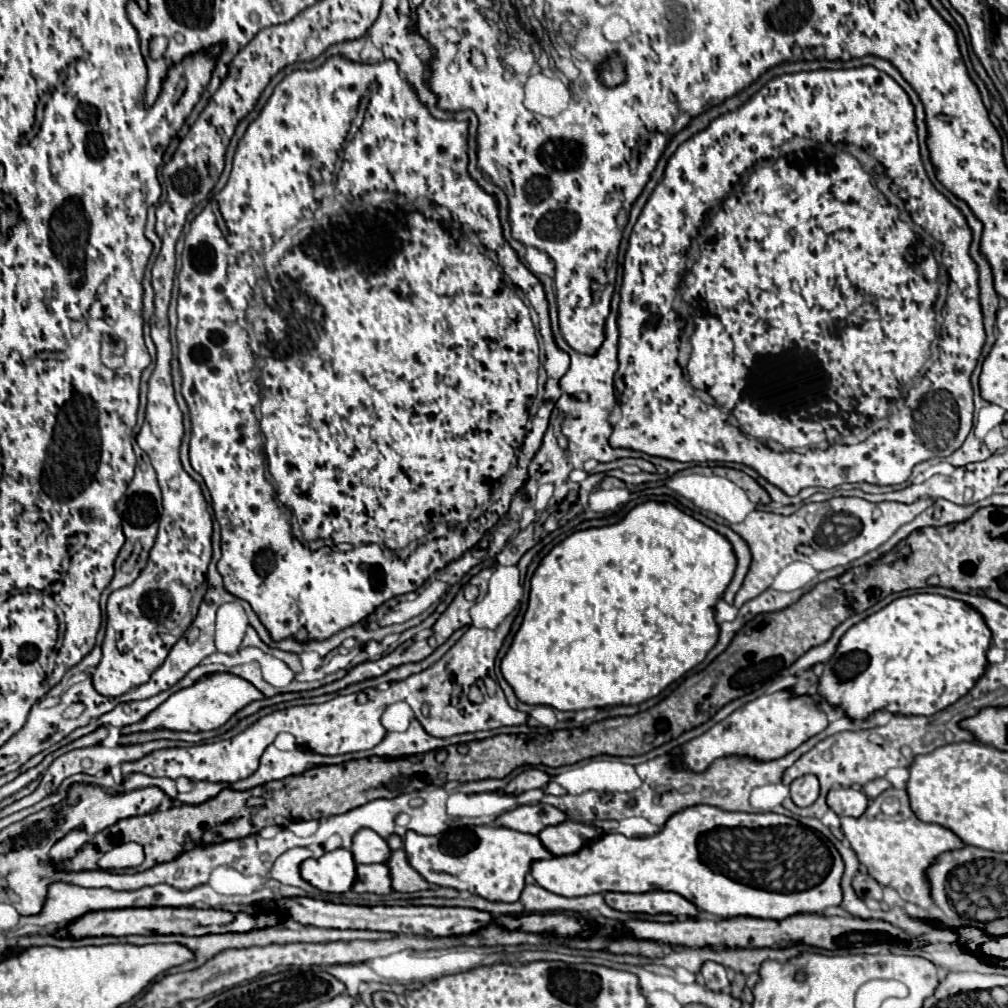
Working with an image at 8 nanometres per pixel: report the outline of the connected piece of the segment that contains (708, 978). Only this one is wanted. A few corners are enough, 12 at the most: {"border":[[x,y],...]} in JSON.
{"border":[[705,962],[701,968],[707,990],[729,988],[721,964]]}

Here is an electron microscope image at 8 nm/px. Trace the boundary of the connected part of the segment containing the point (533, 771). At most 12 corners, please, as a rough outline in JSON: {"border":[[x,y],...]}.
{"border":[[529,768],[517,774],[505,794],[517,796],[533,788],[543,788],[551,778]]}

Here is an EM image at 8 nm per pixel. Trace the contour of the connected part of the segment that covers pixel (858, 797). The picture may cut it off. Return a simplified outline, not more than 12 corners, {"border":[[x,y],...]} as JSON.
{"border":[[861,790],[829,792],[827,804],[837,816],[859,818],[869,800]]}

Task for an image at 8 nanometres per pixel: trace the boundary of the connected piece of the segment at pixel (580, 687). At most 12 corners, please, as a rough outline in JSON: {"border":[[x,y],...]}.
{"border":[[673,504],[559,542],[517,698],[641,704],[717,644],[737,558]]}

